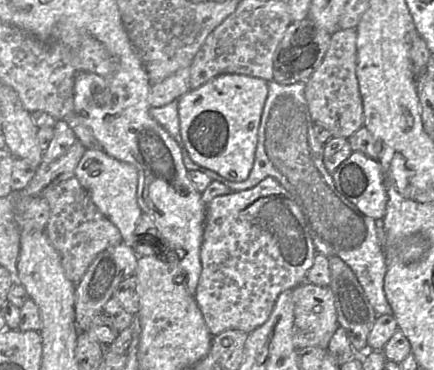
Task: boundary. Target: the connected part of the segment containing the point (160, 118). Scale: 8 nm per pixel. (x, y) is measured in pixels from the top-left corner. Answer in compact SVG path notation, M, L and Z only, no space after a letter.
M268 81L268 96L261 115L253 167L248 178L241 182L232 182L191 160L183 147L180 135L178 99L162 107L151 107L149 112L181 146L183 163L188 171L200 171L211 180L226 185L232 192L251 189L266 177L275 178L298 205L316 253L326 257L339 257L354 272L377 315L391 315L393 311L384 292L387 259L379 238L377 223L337 191L333 176L323 162L324 145L318 141L314 133L314 122L308 110L305 87L306 82L282 85Z

